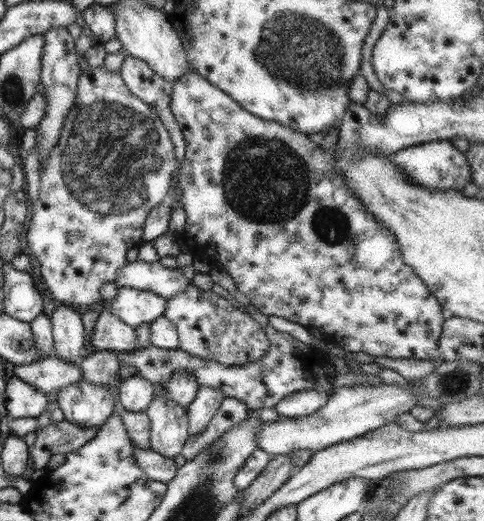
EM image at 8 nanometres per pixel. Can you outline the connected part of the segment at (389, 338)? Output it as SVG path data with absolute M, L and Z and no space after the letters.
M193 69L183 73L179 79L171 82L171 94L169 108L180 126L185 141L183 158L177 171L176 194L178 204L184 210L186 223L184 237L189 237L194 242L194 249L190 254L195 257L196 264L200 267L222 266L233 279L236 291L246 296L250 303L265 316L276 316L296 323L304 328L312 327L322 336L331 335L334 344L344 352L351 352L355 356L382 356L390 359L437 359L437 337L442 332L444 322L444 310L429 293L428 288L412 273L412 269L402 263L400 250L396 246L395 237L386 230L382 224L378 224L360 204L360 200L350 192L339 171L333 167L333 161L319 150L319 147L305 134L298 133L293 129L280 125L273 121L264 121L241 108L231 97L223 91L208 83Z

